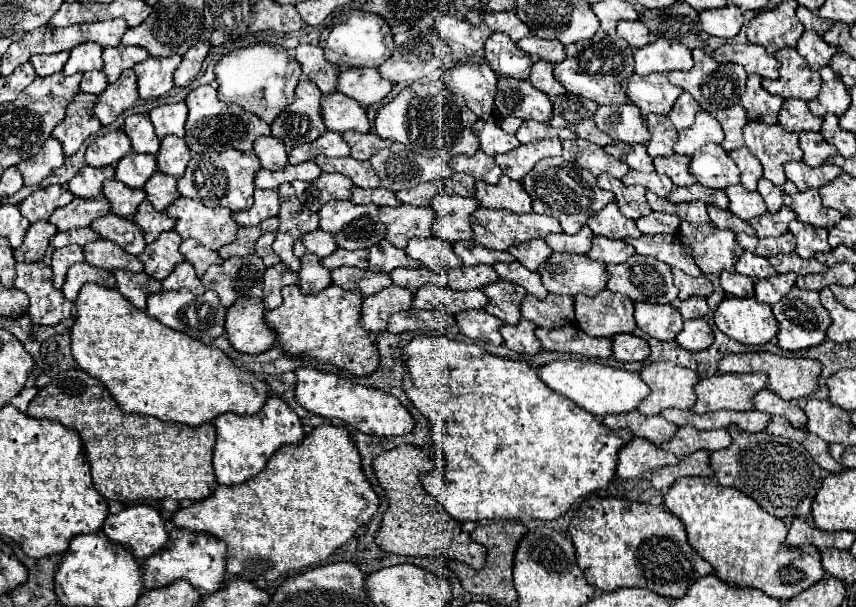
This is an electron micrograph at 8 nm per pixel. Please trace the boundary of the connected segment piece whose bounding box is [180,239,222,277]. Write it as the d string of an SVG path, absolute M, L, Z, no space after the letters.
M196 239L182 241L180 253L182 253L184 259L194 267L194 271L196 271L198 277L202 277L210 265L220 265L220 263L222 263L222 259L218 257L216 251L206 249L206 247L200 245Z

